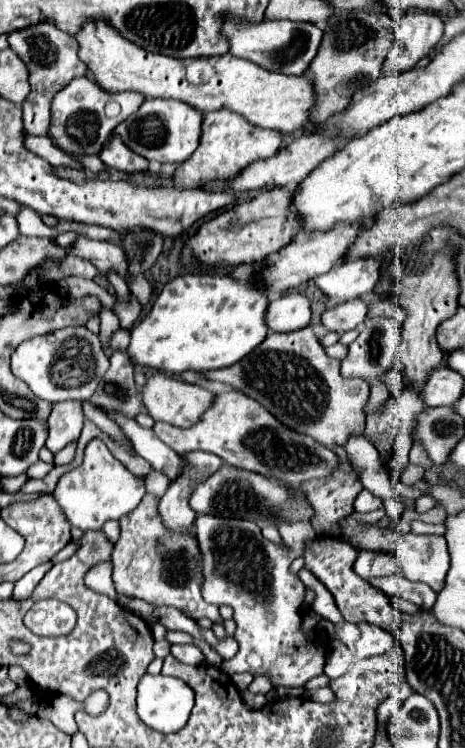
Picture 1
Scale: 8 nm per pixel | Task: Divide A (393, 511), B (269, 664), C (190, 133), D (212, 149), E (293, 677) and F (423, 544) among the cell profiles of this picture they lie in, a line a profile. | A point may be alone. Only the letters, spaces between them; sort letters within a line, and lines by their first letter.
A
B E
C
D
F

